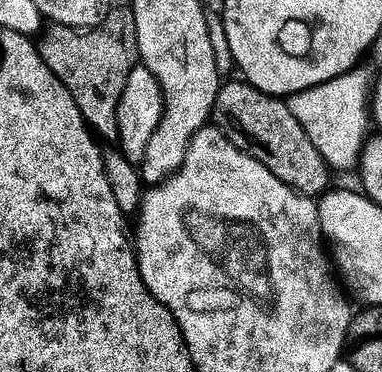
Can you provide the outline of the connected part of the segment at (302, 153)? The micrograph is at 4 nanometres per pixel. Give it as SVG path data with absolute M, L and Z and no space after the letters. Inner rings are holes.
M245 80L237 81L227 81L219 92L212 115L213 125L237 150L252 156L252 160L268 168L276 180L288 184L296 193L312 199L327 193L332 186L332 167L304 132L300 120L292 116L289 105L281 98L257 90Z

